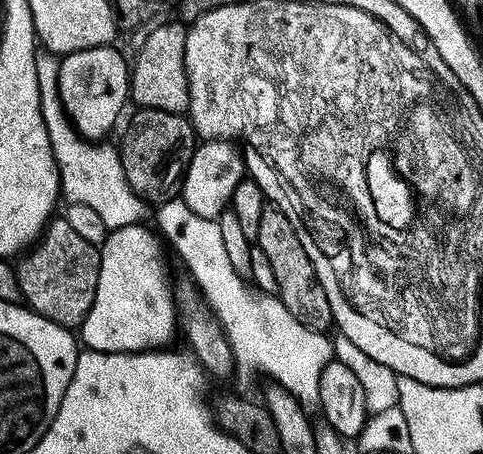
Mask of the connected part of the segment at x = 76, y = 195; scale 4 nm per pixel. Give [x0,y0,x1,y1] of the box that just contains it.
[40,53,148,231]

